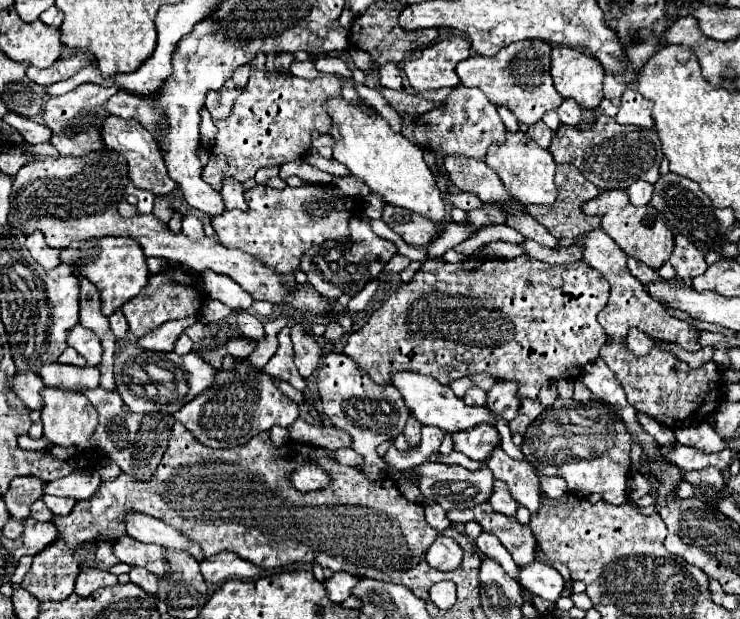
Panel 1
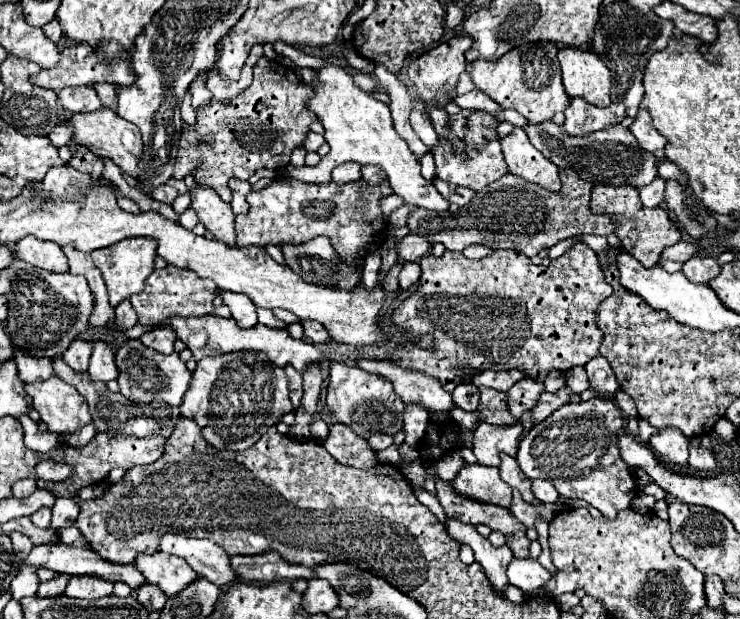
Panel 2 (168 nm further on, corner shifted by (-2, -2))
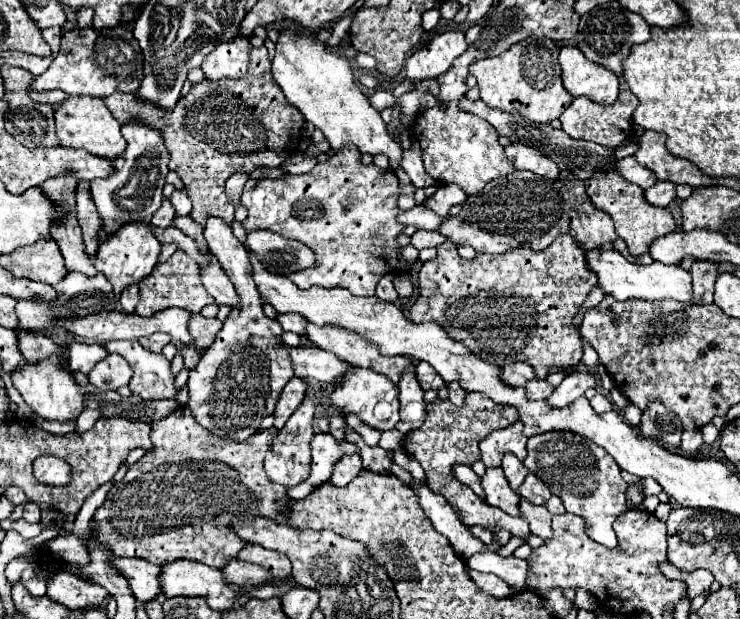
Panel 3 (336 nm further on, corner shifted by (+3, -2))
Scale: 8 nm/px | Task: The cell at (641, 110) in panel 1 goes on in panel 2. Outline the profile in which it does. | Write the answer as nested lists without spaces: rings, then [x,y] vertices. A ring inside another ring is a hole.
[[[640,110],[640,112],[638,112],[638,118],[636,118],[634,124],[630,126],[630,132],[636,136],[636,140],[638,140],[638,144],[640,144],[642,150],[654,154],[658,162],[666,162],[666,154],[664,154],[666,138],[652,126],[650,112]]]

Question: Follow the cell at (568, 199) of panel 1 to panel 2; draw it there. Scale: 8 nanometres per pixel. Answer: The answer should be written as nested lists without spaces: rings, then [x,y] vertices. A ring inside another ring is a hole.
[[[562,170],[560,180],[560,192],[550,192],[538,184],[522,180],[520,176],[506,174],[482,188],[480,192],[476,192],[474,200],[460,208],[458,214],[418,208],[410,214],[408,228],[412,234],[426,236],[430,244],[442,242],[448,250],[462,252],[466,246],[482,244],[494,250],[510,248],[526,256],[536,256],[540,250],[552,248],[554,244],[566,238],[582,234],[612,234],[614,222],[610,220],[610,216],[596,216],[590,210],[592,184],[580,180],[580,176],[574,170]]]

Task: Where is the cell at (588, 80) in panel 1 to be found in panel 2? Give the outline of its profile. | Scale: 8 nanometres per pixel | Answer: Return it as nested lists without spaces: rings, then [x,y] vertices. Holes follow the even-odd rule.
[[[566,46],[558,52],[558,60],[562,66],[562,80],[566,92],[572,98],[580,96],[594,106],[612,104],[610,70],[594,52]]]

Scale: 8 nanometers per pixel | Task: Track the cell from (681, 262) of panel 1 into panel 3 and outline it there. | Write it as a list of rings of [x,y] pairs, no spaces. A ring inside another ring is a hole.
[[[697,260],[691,266],[693,278],[693,300],[697,304],[713,304],[713,290],[717,280],[717,264],[709,260]]]

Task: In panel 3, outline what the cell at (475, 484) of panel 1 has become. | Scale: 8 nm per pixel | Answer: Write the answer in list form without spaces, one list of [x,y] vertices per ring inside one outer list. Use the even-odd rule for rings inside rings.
[[[487,468],[487,472],[481,476],[481,488],[487,504],[497,506],[511,516],[519,514],[519,496],[509,488],[501,468]]]

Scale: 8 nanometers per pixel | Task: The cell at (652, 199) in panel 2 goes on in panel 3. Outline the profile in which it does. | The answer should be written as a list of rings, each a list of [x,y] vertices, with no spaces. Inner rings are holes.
[[[657,182],[655,186],[645,190],[645,200],[653,206],[665,208],[669,202],[675,200],[675,184],[671,182]]]

